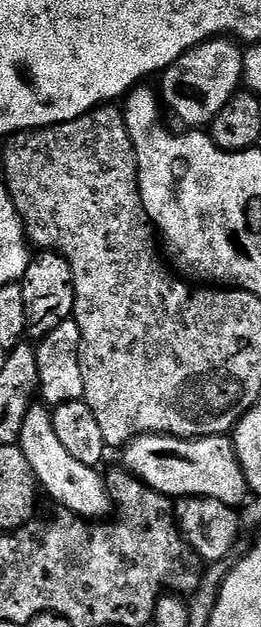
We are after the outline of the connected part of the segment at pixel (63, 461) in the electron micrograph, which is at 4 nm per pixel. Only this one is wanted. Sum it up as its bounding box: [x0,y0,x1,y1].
[19,404,113,520]

